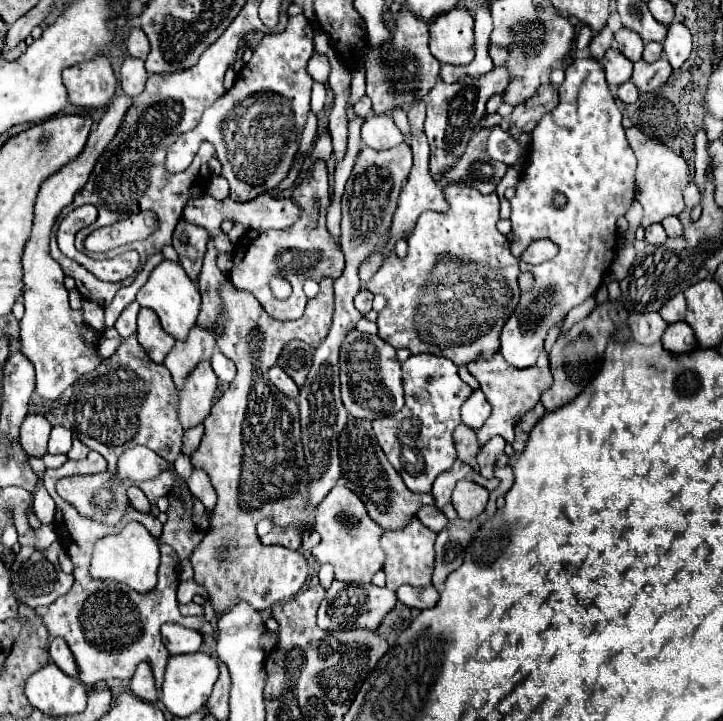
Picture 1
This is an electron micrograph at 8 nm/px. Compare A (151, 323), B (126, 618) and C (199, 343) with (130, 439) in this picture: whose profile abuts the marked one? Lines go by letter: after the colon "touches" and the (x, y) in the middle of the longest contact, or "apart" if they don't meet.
A: touches (145, 352)
B: touches (88, 473)
C: touches (170, 376)

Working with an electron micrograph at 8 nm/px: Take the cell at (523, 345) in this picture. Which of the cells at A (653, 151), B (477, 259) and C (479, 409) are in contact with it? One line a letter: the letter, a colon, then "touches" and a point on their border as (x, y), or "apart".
A: touches (635, 162)
B: touches (508, 317)
C: apart

